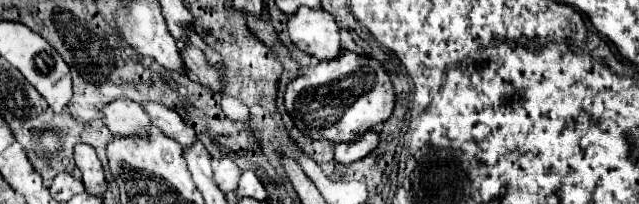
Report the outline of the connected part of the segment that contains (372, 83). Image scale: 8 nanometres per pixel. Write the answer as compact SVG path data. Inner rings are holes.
M345 50L333 60L309 66L301 76L291 80L285 92L285 110L303 136L341 144L353 142L373 126L385 122L393 112L393 100L393 84L383 66L377 60Z

